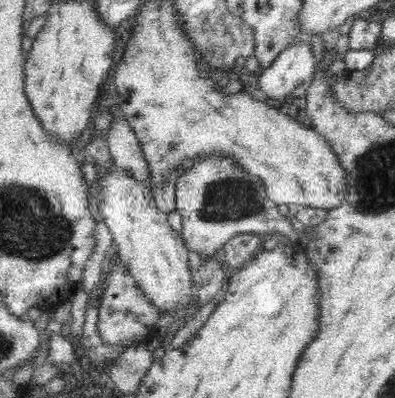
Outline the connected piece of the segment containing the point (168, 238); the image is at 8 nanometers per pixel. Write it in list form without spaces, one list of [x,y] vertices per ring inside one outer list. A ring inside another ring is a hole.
[[[117,168],[111,175],[100,171],[103,178],[99,212],[106,217],[113,240],[119,243],[121,262],[159,316],[171,316],[177,329],[187,328],[187,324],[191,324],[201,310],[198,286],[195,285],[195,273],[191,270],[193,266],[189,258],[191,249],[180,232],[170,224],[168,214],[155,206],[153,192],[143,183],[133,181]]]

